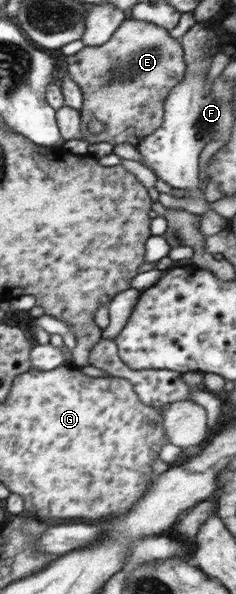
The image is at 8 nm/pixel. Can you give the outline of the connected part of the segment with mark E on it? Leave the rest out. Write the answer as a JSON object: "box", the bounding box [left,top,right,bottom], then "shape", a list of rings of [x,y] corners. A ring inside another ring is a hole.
{"box":[66,18,186,146],"shape":[[[132,18],[124,19],[104,44],[101,44],[100,46],[85,46],[75,54],[68,55],[66,57],[67,75],[78,85],[78,88],[82,90],[82,106],[79,108],[79,120],[81,121],[82,130],[80,131],[80,134],[78,134],[77,138],[74,138],[74,141],[83,140],[83,142],[87,142],[87,144],[109,142],[112,145],[128,142],[128,144],[135,146],[140,140],[144,140],[144,138],[151,135],[152,131],[155,131],[156,128],[163,123],[162,104],[164,104],[164,101],[166,100],[168,91],[182,80],[185,66],[186,63],[183,60],[182,43],[178,39],[170,37],[167,29]],[[90,120],[98,120],[98,122],[102,122],[102,124],[104,124],[100,133],[90,133],[88,131],[86,125]]]}

